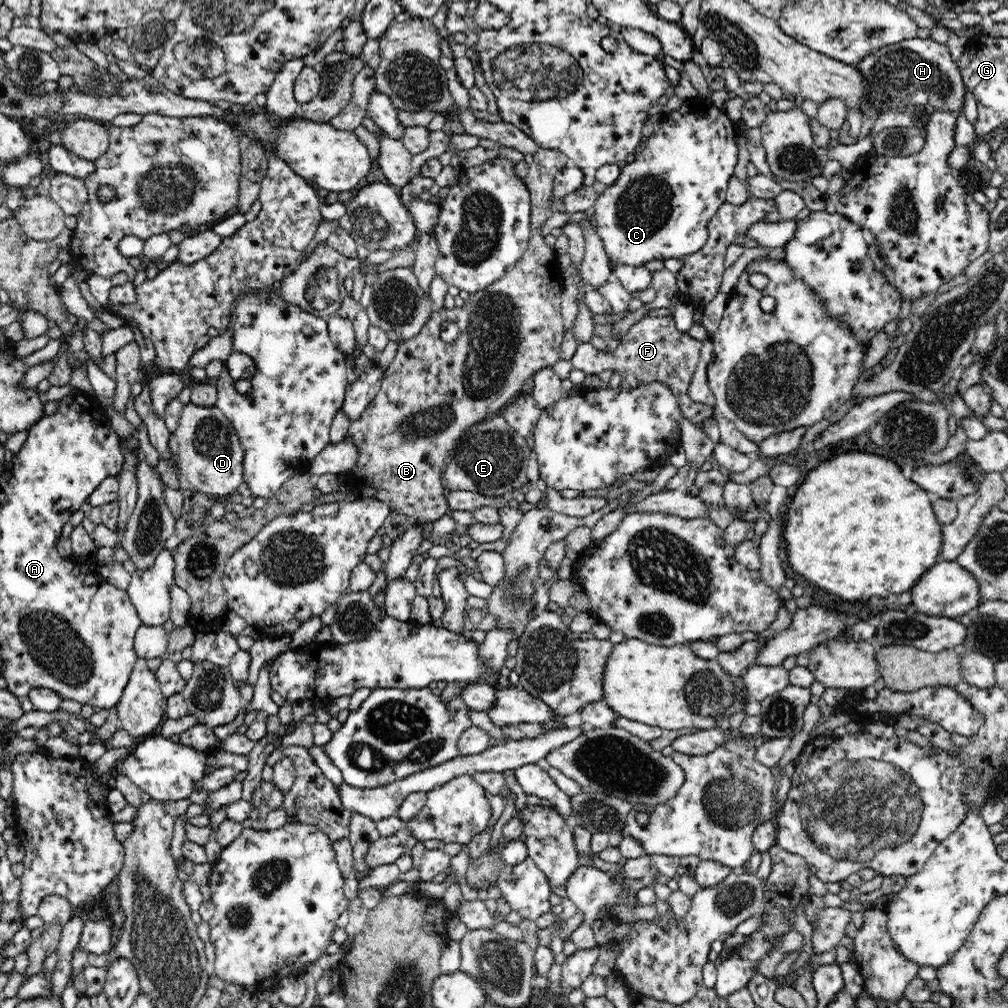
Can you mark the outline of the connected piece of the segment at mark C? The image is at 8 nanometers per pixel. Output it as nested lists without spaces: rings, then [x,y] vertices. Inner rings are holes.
[[[708,101],[687,102],[665,115],[658,130],[648,137],[644,151],[621,168],[620,177],[596,199],[592,208],[597,234],[613,264],[642,265],[648,260],[680,258],[698,252],[708,241],[708,220],[726,202],[728,180],[738,160],[738,124]]]

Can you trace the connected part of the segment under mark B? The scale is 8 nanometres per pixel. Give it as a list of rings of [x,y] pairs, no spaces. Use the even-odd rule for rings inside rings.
[[[533,233],[529,239],[527,252],[522,255],[522,258],[515,264],[509,267],[506,274],[496,280],[482,290],[471,293],[468,300],[464,300],[461,307],[447,308],[440,306],[435,308],[430,315],[427,323],[421,328],[421,331],[410,340],[405,340],[398,343],[396,354],[393,361],[388,365],[388,368],[383,372],[383,378],[380,380],[380,390],[374,397],[374,400],[369,404],[369,407],[356,419],[351,422],[347,434],[353,436],[353,441],[357,446],[359,455],[355,467],[351,472],[342,473],[345,475],[347,484],[351,487],[351,492],[356,492],[360,497],[372,497],[388,504],[391,510],[402,512],[406,516],[419,520],[419,522],[433,522],[438,520],[449,512],[448,501],[446,494],[448,489],[444,486],[442,474],[444,472],[444,459],[449,457],[449,453],[456,449],[458,441],[463,432],[473,424],[479,423],[489,416],[499,414],[503,408],[512,402],[521,393],[522,386],[528,378],[532,378],[536,372],[546,367],[551,367],[560,360],[560,344],[564,338],[564,323],[560,310],[560,295],[562,294],[562,272],[557,259],[558,254],[555,248],[549,246],[545,242],[544,236]],[[444,321],[452,321],[458,325],[460,336],[458,340],[451,343],[446,343],[440,339],[440,324]]]

